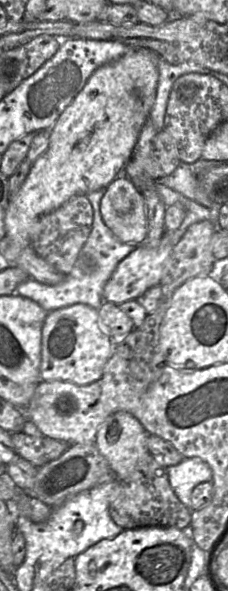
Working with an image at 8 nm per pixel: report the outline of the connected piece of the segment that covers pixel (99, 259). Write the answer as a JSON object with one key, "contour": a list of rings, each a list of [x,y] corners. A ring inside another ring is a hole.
{"contour":[[[104,189],[86,195],[93,208],[92,229],[71,272],[57,285],[43,284],[29,277],[17,286],[16,293],[18,295],[33,300],[47,312],[79,303],[86,304],[96,310],[100,308],[104,302],[103,288],[105,284],[118,263],[131,253],[136,246],[119,241],[104,224],[100,214],[100,201],[103,195]]]}

